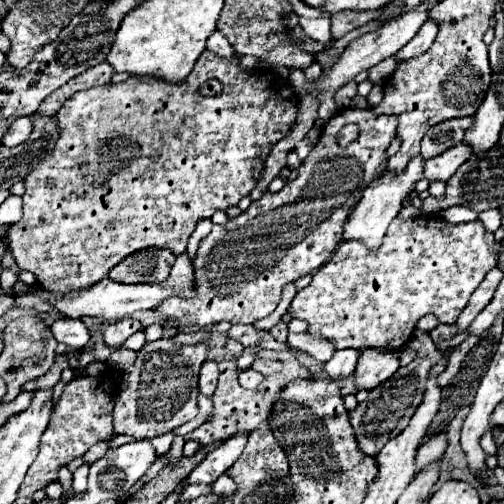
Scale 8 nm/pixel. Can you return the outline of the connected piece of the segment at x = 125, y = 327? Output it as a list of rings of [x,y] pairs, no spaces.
[[[122,319],[116,323],[110,323],[104,331],[104,341],[110,349],[118,349],[130,335],[134,335],[136,331],[142,331],[142,323],[136,319]]]

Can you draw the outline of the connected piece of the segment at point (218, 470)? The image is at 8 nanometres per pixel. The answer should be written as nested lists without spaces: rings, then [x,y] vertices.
[[[238,431],[236,435],[228,437],[220,447],[212,449],[206,459],[188,475],[190,483],[214,483],[222,473],[226,473],[236,459],[244,451],[244,443],[248,441],[248,431]]]

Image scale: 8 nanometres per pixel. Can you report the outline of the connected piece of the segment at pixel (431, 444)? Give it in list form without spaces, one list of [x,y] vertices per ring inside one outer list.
[[[438,433],[438,435],[432,435],[424,445],[420,445],[418,453],[416,453],[416,473],[420,469],[424,469],[428,463],[440,459],[446,451],[446,435],[444,433]]]

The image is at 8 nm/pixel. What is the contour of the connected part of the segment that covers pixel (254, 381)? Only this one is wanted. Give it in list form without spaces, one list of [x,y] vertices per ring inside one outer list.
[[[254,369],[242,371],[242,373],[238,375],[238,381],[240,381],[240,385],[242,385],[244,389],[256,389],[256,387],[262,383],[262,379],[264,379],[264,375],[260,375],[260,373],[254,371]]]

